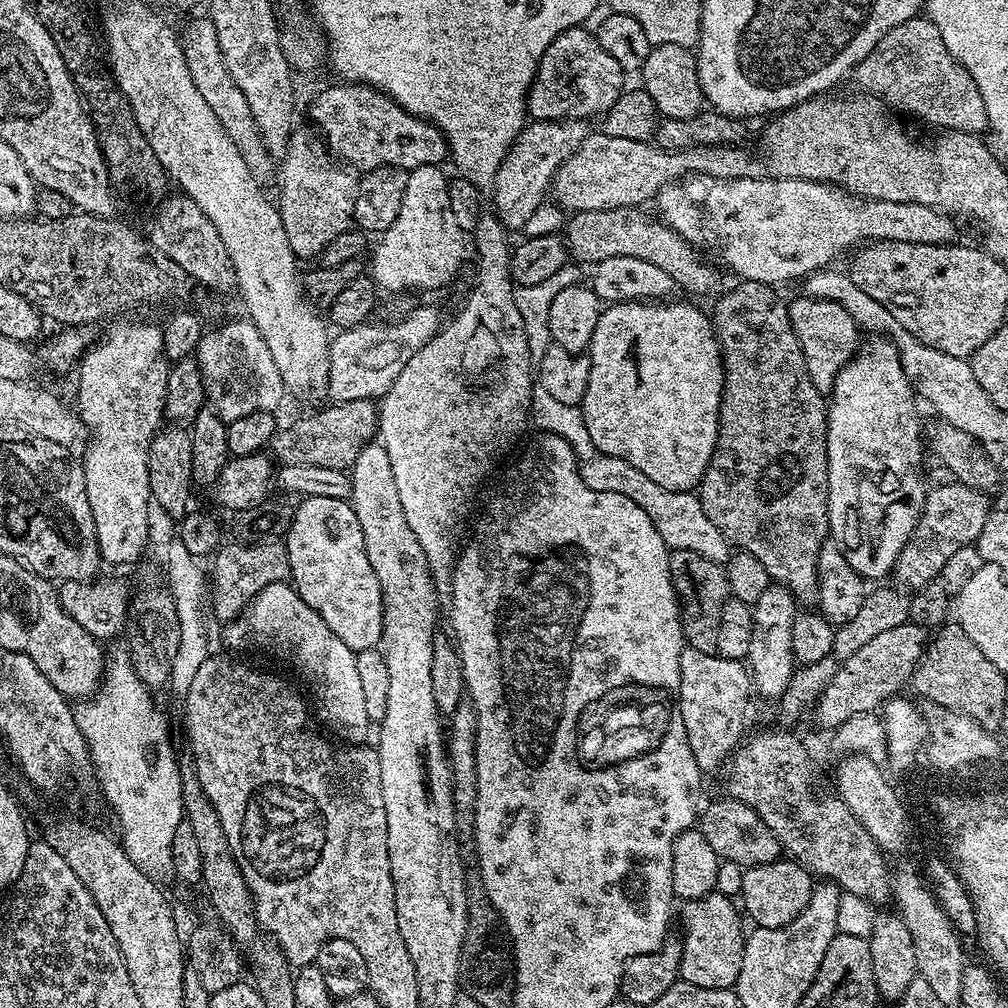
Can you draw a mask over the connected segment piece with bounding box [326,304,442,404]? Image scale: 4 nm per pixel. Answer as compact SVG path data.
M424 304L421 308L414 309L405 320L396 320L393 324L376 323L369 322L359 324L357 328L345 328L337 331L331 337L328 346L328 387L326 392L327 395L333 396L331 399L335 403L345 404L355 400L383 398L390 390L390 386L394 386L394 378L398 378L398 374L402 374L406 362L410 362L410 358L414 358L414 354L418 354L418 350L422 350L422 346L426 346L426 342L430 342L430 338L434 338L442 327L440 312L432 304Z

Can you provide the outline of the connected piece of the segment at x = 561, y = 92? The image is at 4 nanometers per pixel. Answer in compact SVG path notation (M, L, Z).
M571 28L550 46L538 62L532 89L528 92L528 114L532 120L583 120L591 121L591 116L603 117L604 113L618 102L621 92L625 91L626 73L598 42L595 32L587 28Z

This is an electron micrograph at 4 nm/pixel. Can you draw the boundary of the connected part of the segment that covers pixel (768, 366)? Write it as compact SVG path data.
M740 280L729 292L723 292L719 293L716 309L711 309L710 319L720 341L724 393L714 454L698 485L700 505L733 549L749 552L766 566L769 581L789 588L797 601L812 602L818 594L816 563L820 545L830 536L826 396L810 382L798 338L790 326L788 304L776 293L779 291L770 284Z

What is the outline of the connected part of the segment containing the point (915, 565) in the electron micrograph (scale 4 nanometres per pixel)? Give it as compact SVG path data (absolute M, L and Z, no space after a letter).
M957 482L949 483L927 489L922 514L902 554L896 560L895 583L905 589L915 590L937 579L948 559L957 550L975 545L978 534L982 534L982 526L986 526L986 518L990 511L987 500L989 497L983 491L972 489L970 486Z

